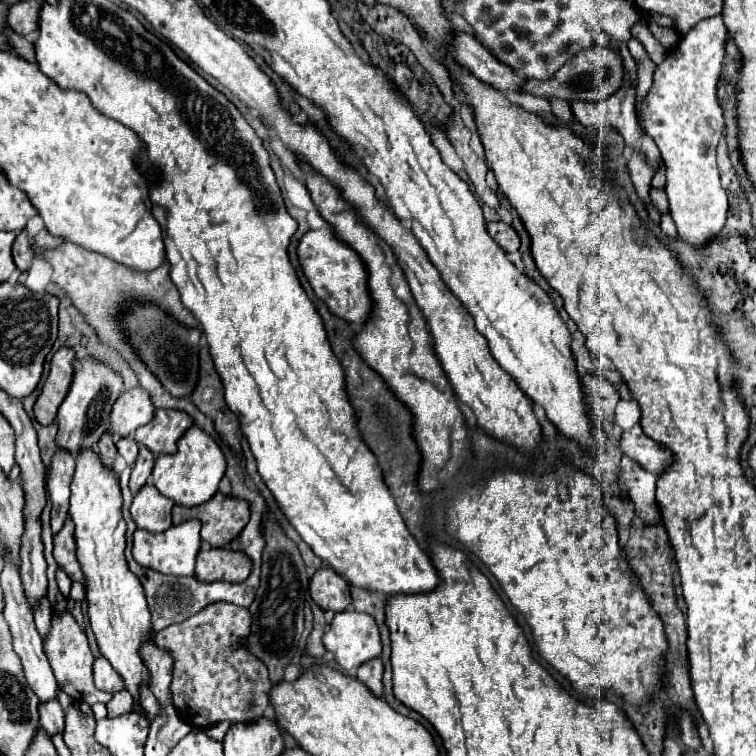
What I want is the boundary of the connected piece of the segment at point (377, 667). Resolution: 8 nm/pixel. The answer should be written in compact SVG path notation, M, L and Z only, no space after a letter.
M374 657L374 659L368 659L366 663L362 663L360 667L358 667L358 671L356 671L356 677L362 681L362 683L366 683L366 687L370 687L370 691L374 693L374 695L382 695L382 671L384 671L384 667L382 667L382 661L380 661L380 657Z

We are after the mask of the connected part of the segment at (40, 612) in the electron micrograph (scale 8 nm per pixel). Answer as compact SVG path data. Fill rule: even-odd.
M42 597L42 601L34 607L36 627L38 627L38 633L40 633L42 637L46 637L46 629L50 627L50 617L52 617L52 607L50 607L50 601L48 601L48 597Z

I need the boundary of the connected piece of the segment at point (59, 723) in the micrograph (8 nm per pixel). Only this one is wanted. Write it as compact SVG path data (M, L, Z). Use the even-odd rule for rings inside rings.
M50 701L50 705L40 705L40 725L42 729L52 737L56 733L62 733L64 729L64 711L58 705L58 701Z

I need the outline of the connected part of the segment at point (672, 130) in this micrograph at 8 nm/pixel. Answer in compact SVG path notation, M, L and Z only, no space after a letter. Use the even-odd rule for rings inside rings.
M720 15L700 21L682 41L674 47L674 55L668 55L654 71L654 87L640 101L640 119L646 133L656 141L666 167L666 195L670 199L670 215L676 223L678 235L692 247L704 247L716 239L726 223L728 195L720 187L720 175L716 167L716 145L724 131L722 109L716 99L716 83L720 77L720 65L724 57L726 27Z

